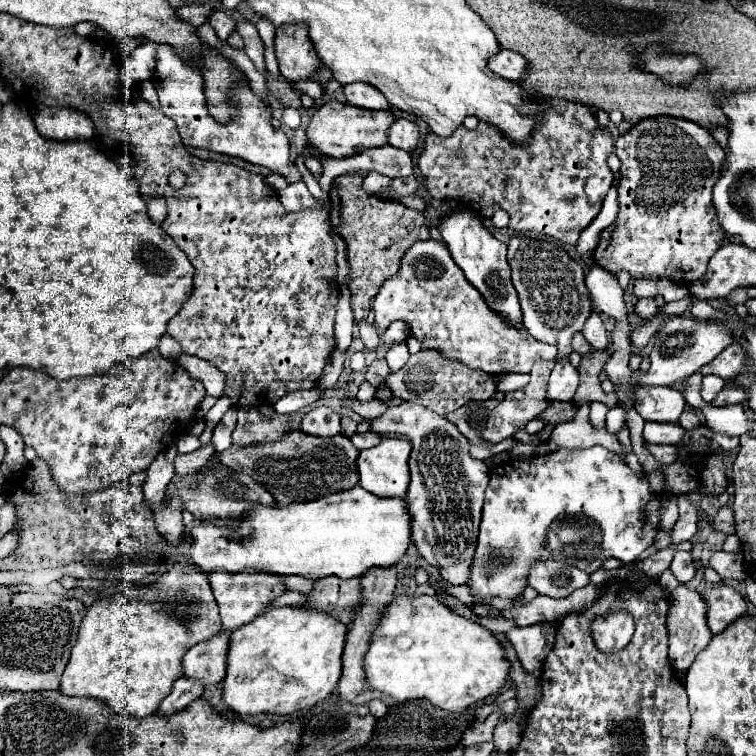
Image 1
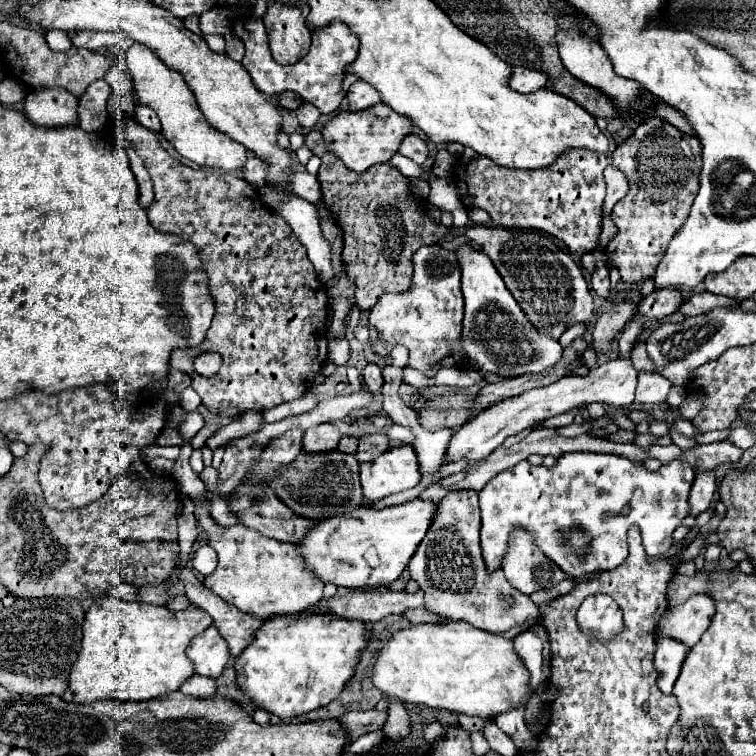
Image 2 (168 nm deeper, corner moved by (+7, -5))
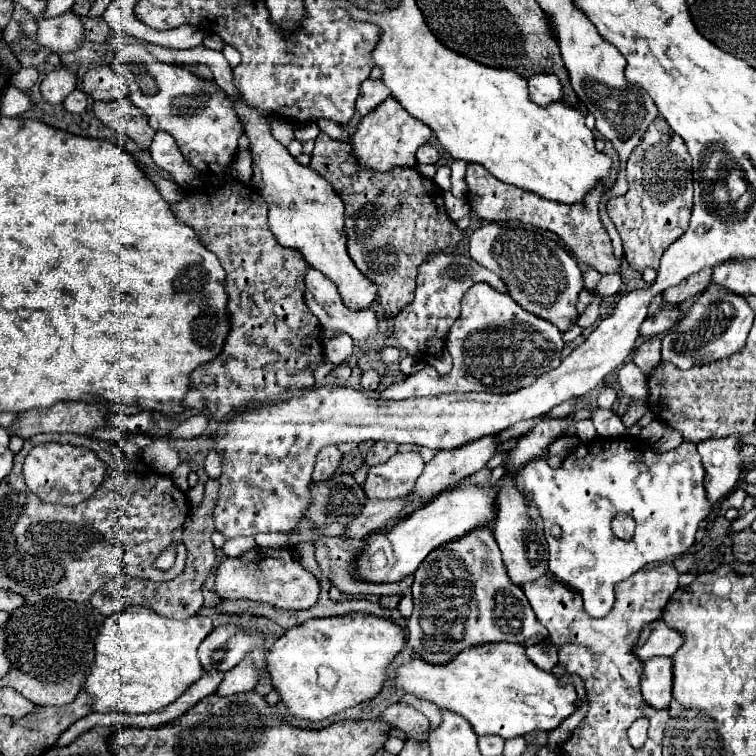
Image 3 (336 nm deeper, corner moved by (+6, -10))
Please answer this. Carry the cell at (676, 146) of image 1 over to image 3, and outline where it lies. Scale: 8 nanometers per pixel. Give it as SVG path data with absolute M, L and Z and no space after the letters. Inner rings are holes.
M656 118L656 122L648 126L640 144L632 150L626 162L626 180L630 190L624 196L610 200L606 210L622 238L624 258L630 268L638 272L644 272L646 268L656 270L660 254L688 228L694 192L690 154L684 140L676 136L664 118Z

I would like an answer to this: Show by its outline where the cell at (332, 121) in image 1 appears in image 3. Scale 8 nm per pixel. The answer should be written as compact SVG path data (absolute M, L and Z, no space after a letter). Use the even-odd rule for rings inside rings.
M388 98L358 122L356 132L350 134L348 144L352 144L360 166L386 172L396 166L416 166L414 154L418 146L422 146L430 136L432 130L424 122L410 116L394 98Z

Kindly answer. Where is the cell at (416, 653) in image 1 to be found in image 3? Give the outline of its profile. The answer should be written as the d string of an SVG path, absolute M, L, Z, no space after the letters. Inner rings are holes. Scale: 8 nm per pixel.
M508 642L470 646L468 650L462 650L462 654L452 656L452 660L446 664L424 662L418 654L412 654L412 658L396 670L394 688L402 690L406 694L412 694L420 700L434 702L438 708L444 708L444 710L464 716L478 736L498 734L502 738L524 736L532 730L550 732L556 726L560 726L560 722L564 722L574 712L574 702L576 702L574 684L560 686L556 676L552 676L550 672L542 672L526 658L524 648L520 644L508 644Z

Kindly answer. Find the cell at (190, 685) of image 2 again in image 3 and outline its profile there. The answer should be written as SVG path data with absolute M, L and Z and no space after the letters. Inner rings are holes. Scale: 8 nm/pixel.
M244 658L238 666L234 666L230 672L226 672L216 694L230 696L230 694L238 694L238 692L250 692L256 686L256 682L258 682L258 670L250 658Z

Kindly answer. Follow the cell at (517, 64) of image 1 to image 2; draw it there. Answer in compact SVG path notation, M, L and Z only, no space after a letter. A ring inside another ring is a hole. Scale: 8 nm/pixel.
M515 67L513 77L511 77L511 89L519 93L535 93L537 89L545 87L549 75L543 71L527 69L527 67Z

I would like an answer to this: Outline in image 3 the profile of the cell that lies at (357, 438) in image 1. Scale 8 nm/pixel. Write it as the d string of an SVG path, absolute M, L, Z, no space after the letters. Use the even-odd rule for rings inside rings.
M374 442L374 446L370 448L368 456L366 456L366 466L376 466L386 462L388 458L392 458L398 452L398 446L394 442Z

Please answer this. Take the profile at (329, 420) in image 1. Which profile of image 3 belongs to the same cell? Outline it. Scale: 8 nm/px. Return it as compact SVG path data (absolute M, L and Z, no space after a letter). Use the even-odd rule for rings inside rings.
M324 446L324 450L320 450L320 454L316 456L312 480L314 482L328 480L336 472L336 468L340 464L340 458L342 458L342 452L338 450L338 446Z

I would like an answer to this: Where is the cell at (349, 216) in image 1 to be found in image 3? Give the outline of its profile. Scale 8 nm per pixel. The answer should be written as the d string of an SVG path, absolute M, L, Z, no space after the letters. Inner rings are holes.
M320 132L312 152L310 168L316 170L342 198L346 206L348 254L356 268L378 286L380 306L394 318L412 300L418 266L434 252L456 246L462 230L448 218L442 188L422 178L416 168L392 168L388 172L358 166L352 146Z

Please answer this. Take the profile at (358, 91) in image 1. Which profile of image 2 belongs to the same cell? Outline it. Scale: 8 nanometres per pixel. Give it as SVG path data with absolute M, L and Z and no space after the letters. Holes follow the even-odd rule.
M355 81L347 91L347 99L349 99L349 109L351 111L363 111L363 109L379 103L381 95L367 81Z

